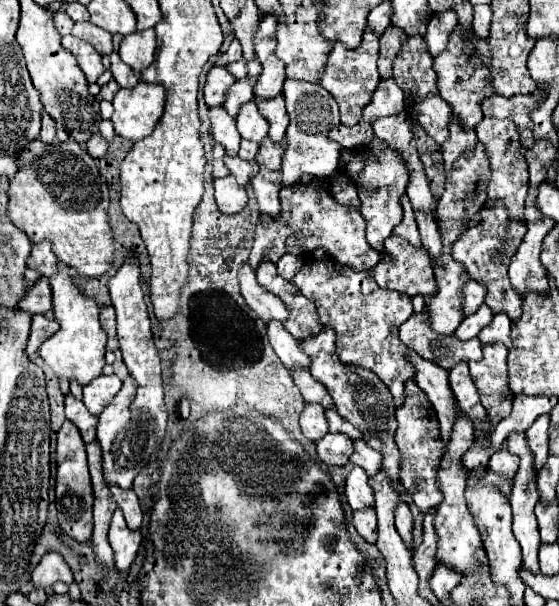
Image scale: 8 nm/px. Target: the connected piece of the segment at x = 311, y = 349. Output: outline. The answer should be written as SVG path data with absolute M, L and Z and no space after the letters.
M327 326L317 336L311 336L307 340L299 340L303 352L311 358L309 372L315 380L319 380L329 396L335 402L337 412L351 422L355 428L361 430L363 440L377 452L383 454L383 472L391 480L391 486L399 492L409 496L407 488L401 486L399 480L399 448L395 444L395 430L397 430L397 420L395 420L395 402L389 392L389 388L375 376L375 372L367 372L367 368L359 366L347 366L341 364L337 352L335 352L335 332Z

